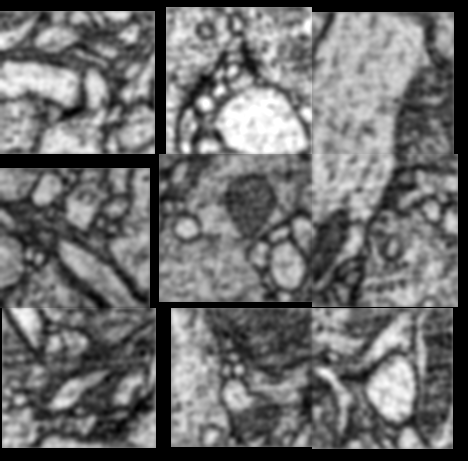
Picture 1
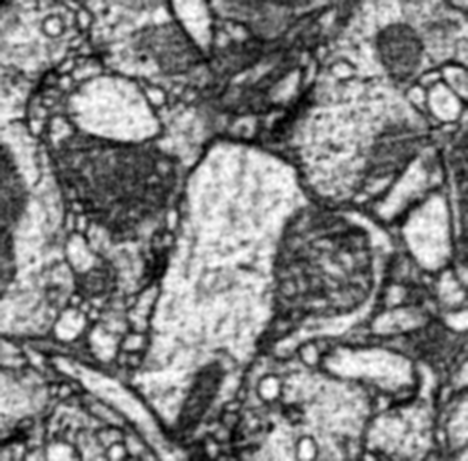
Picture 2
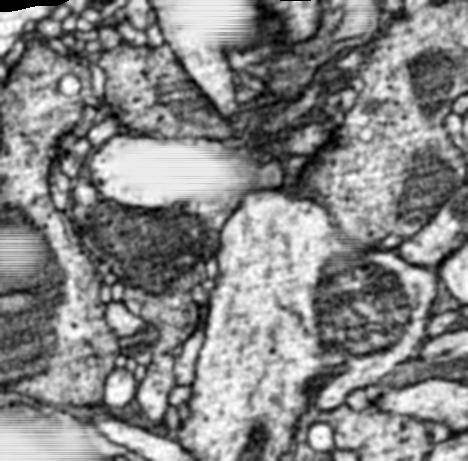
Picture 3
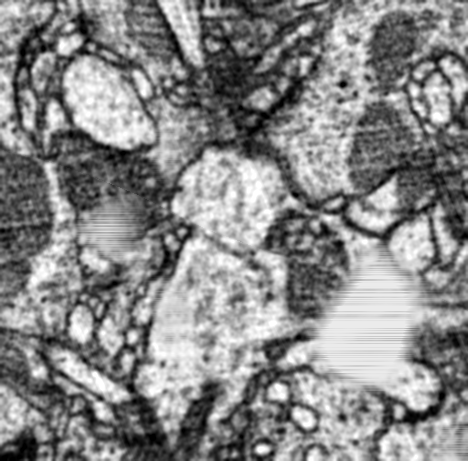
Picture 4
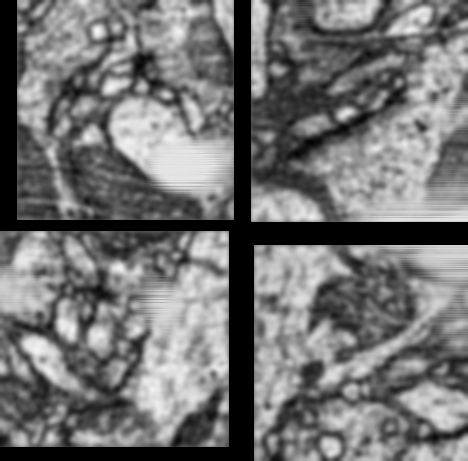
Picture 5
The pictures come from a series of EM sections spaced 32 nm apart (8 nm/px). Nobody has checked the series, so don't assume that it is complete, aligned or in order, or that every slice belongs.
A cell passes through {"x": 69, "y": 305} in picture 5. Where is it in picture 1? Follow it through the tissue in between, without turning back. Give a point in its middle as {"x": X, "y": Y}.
{"x": 51, "y": 186}

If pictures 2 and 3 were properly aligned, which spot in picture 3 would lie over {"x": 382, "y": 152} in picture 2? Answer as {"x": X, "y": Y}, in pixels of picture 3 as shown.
{"x": 415, "y": 193}

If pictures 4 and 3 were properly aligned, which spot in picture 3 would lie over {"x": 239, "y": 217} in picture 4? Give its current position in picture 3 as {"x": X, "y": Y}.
{"x": 290, "y": 269}

